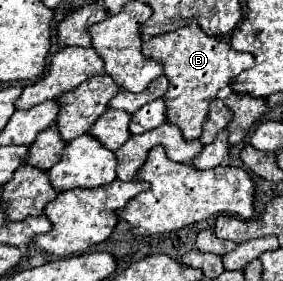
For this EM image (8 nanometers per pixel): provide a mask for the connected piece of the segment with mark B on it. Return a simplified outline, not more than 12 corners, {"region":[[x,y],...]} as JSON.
{"region":[[196,21],[148,39],[170,87],[168,121],[200,137],[232,77],[254,65]]}

